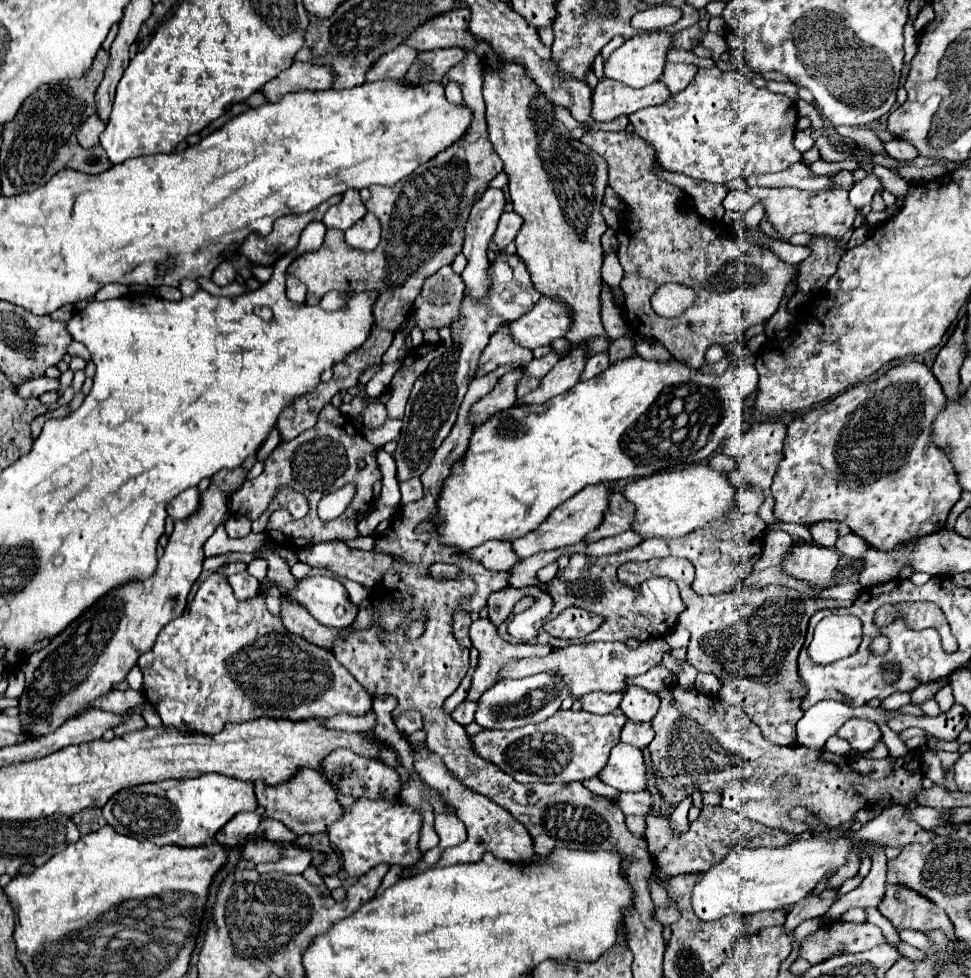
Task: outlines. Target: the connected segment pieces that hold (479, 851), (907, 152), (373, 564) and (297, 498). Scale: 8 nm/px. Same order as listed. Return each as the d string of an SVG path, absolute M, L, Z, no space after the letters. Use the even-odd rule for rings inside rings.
M422 746L422 750L416 750L414 766L416 766L418 774L422 776L422 780L426 784L438 788L444 794L446 804L456 808L456 816L468 828L468 840L464 844L456 846L456 848L446 850L442 854L438 866L452 866L452 864L460 864L460 862L476 862L476 860L482 858L484 852L492 852L494 856L498 856L502 860L510 860L510 862L522 862L522 860L534 858L532 840L530 840L530 834L526 832L526 828L510 812L506 812L502 806L494 804L492 800L488 800L482 794L470 792L458 780L454 780L450 776L450 772L442 766L442 760L438 756L434 756L432 752L428 752L426 746Z
M894 138L885 144L888 155L899 161L912 160L918 156L916 149L901 138Z
M328 540L322 544L306 546L298 550L298 560L310 566L326 566L338 576L368 588L379 585L386 568L398 562L394 554L350 548L342 540Z
M282 488L282 490L276 494L276 498L272 500L270 512L278 510L278 508L290 510L294 518L302 518L302 516L306 516L306 512L308 512L306 498L304 498L300 492L294 492L294 490L290 490L290 488Z

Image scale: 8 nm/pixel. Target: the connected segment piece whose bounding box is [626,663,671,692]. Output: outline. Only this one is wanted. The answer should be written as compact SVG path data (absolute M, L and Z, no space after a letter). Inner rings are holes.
M660 663L647 671L645 674L627 680L627 688L637 685L654 692L662 691L666 687L664 681L670 675L670 672L670 670Z

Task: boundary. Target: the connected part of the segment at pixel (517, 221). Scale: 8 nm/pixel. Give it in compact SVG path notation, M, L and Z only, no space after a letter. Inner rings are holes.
M504 212L500 216L500 222L498 222L498 230L494 232L494 244L498 246L500 252L504 252L504 248L514 240L514 236L518 234L522 226L522 218L516 214L516 212Z

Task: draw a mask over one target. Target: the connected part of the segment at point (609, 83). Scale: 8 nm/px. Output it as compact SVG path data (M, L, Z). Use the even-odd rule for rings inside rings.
M602 80L602 82L598 82L596 90L592 92L592 116L598 122L612 122L618 116L630 116L632 112L636 112L640 108L658 106L658 104L664 104L666 100L670 100L670 90L662 82L654 82L646 88L630 88L618 80Z

